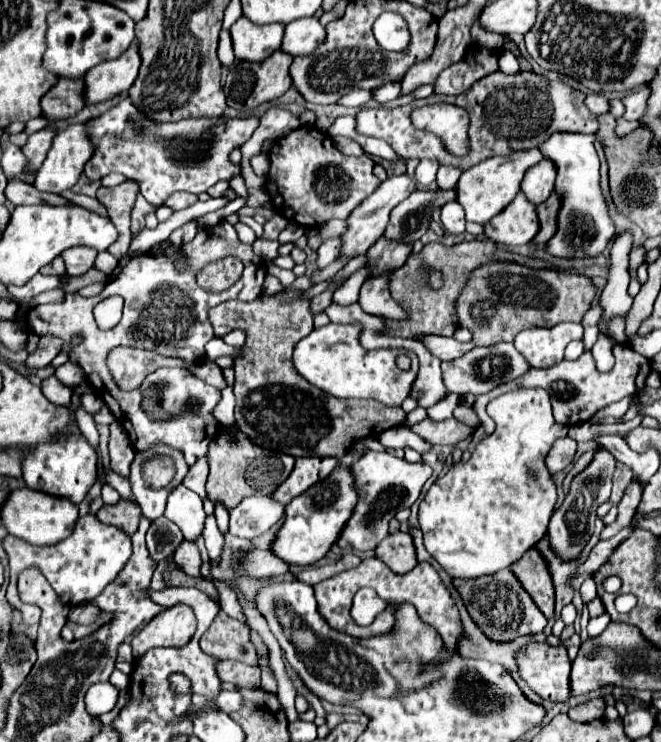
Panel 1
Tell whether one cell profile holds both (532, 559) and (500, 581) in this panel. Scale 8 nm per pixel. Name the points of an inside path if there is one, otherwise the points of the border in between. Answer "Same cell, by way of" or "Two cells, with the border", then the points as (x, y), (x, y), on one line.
Two cells, with the border (508, 568), (511, 570), (512, 575), (515, 575), (516, 579), (521, 583), (530, 599), (535, 602), (537, 608), (548, 619)

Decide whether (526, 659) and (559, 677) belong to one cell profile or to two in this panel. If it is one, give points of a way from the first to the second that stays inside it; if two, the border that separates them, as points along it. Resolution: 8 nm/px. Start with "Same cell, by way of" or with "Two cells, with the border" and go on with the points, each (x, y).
Same cell, by way of (544, 664)

